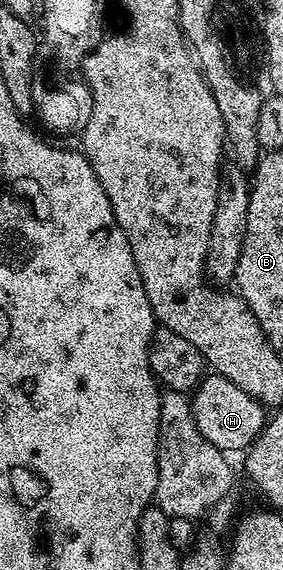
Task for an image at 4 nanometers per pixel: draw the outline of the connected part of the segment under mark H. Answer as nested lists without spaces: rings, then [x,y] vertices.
[[[216,372],[206,373],[197,385],[197,389],[192,391],[191,407],[199,432],[203,432],[203,436],[207,440],[211,440],[211,444],[215,444],[215,448],[226,452],[248,451],[249,447],[253,445],[253,441],[261,435],[267,421],[266,407],[251,396],[247,396],[247,392],[243,392],[243,388],[231,384],[231,380],[227,380]]]

